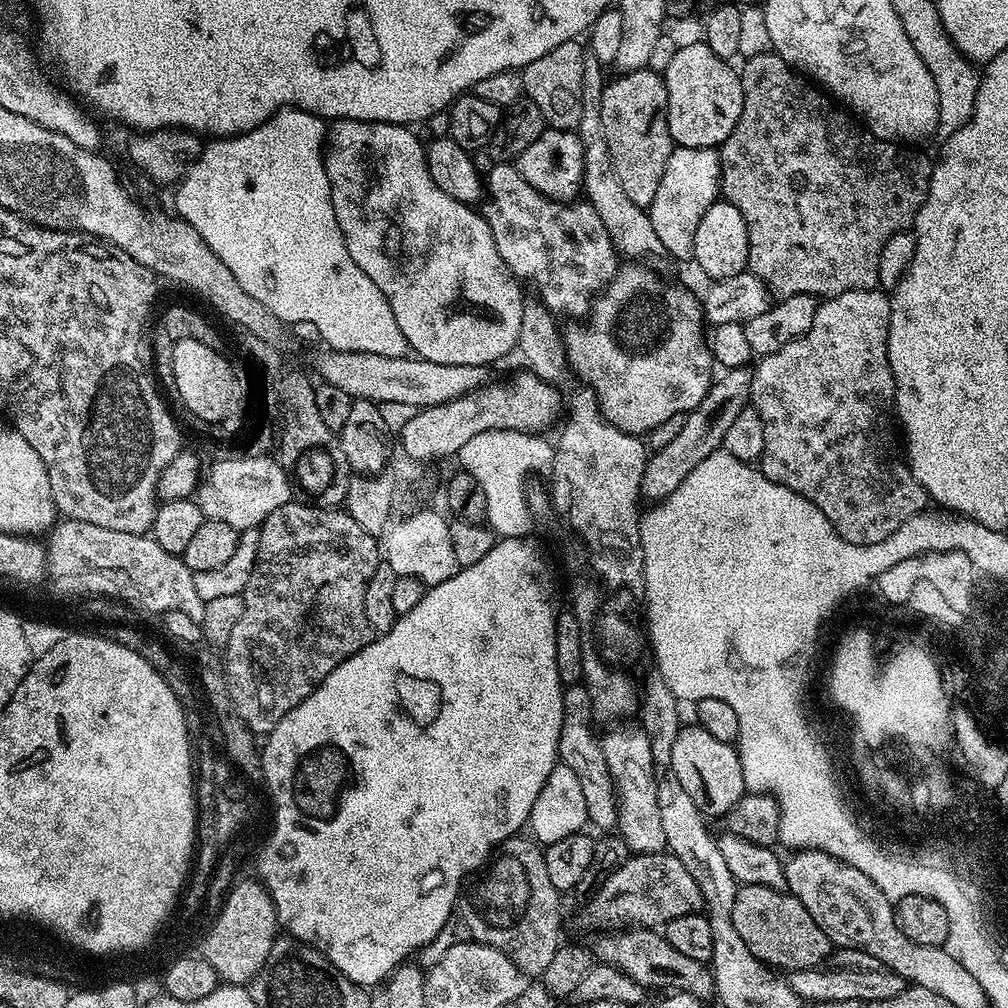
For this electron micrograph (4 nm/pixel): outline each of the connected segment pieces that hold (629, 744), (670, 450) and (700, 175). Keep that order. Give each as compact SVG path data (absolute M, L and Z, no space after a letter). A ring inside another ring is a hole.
M639 726L616 728L613 732L603 733L600 745L602 754L606 754L606 766L616 787L618 835L626 842L629 853L654 854L665 851L666 833L662 831L656 793L658 772L652 766L650 742L644 729Z
M751 367L721 371L709 386L706 398L702 398L704 408L698 405L695 410L687 413L678 435L667 446L657 448L649 455L640 487L640 495L645 501L659 502L674 494L674 490L682 484L682 478L686 478L686 474L690 474L698 462L723 447L727 429L742 410L749 407L752 399L752 373Z
M673 147L670 158L666 162L666 170L662 170L662 182L658 182L658 194L654 194L654 202L646 209L665 253L669 252L676 260L691 261L693 259L694 234L698 234L698 222L702 222L702 214L706 214L711 204L717 203L720 195L719 151L715 148Z

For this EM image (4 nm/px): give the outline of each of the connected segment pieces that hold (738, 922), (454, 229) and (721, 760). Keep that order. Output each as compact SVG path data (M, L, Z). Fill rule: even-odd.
M762 885L740 886L734 898L732 918L734 929L738 930L750 953L776 970L784 968L788 972L797 972L803 968L821 967L834 948L822 926L810 918L810 910L787 890Z
M338 120L327 129L324 165L330 178L330 194L334 202L334 214L338 218L338 226L342 230L342 238L346 238L346 250L350 250L350 258L362 266L362 274L382 290L382 294L390 302L390 310L394 310L394 322L398 322L398 330L406 338L409 349L419 359L430 362L442 362L446 366L492 366L508 351L515 349L520 343L522 330L522 310L525 297L520 297L521 283L516 275L508 269L502 254L498 254L498 246L494 246L494 234L490 234L490 226L486 218L473 205L463 204L450 194L445 194L430 178L430 170L426 166L425 145L415 136L411 127L402 124L387 124L373 120Z
M699 726L681 727L680 733L674 738L670 770L678 782L682 782L694 806L698 806L698 810L708 818L727 817L730 809L746 794L739 751L731 743L718 741L713 734Z

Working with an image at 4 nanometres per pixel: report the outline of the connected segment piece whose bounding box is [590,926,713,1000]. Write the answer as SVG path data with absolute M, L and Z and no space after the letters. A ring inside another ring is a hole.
M625 927L623 930L608 930L590 945L590 952L601 964L613 964L618 970L630 974L641 989L664 988L665 993L685 992L694 994L700 1000L713 995L712 972L709 965L685 958L659 931L651 928Z

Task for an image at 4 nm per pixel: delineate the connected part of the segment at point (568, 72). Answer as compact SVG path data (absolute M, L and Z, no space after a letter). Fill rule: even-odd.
M579 39L562 42L562 46L554 46L550 54L542 54L535 62L523 68L524 96L542 110L545 125L553 128L576 130L581 117L582 70L585 45Z

